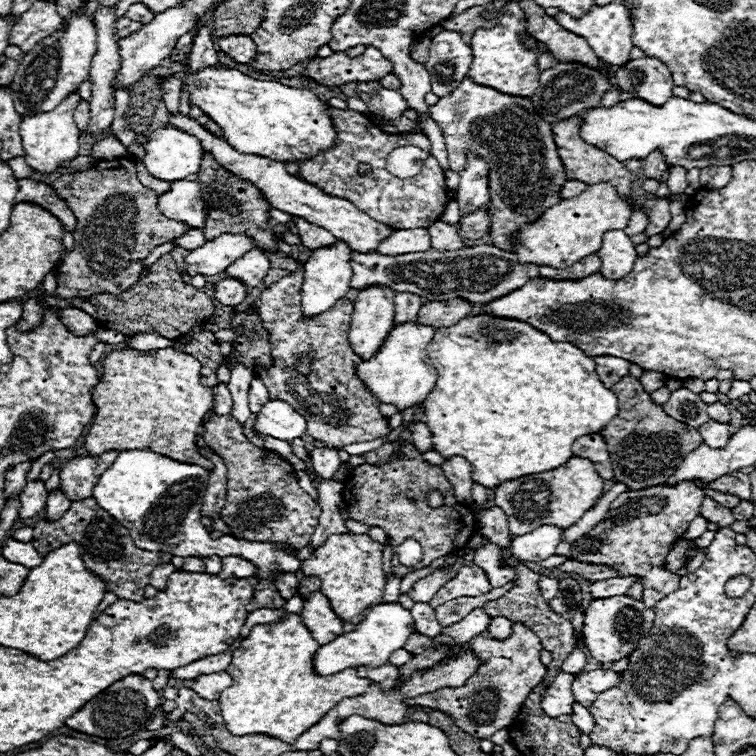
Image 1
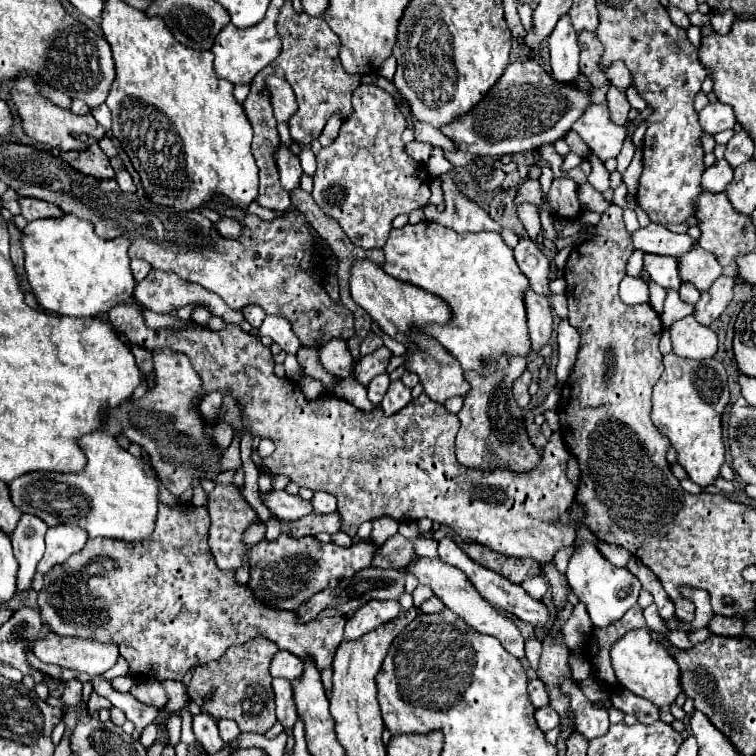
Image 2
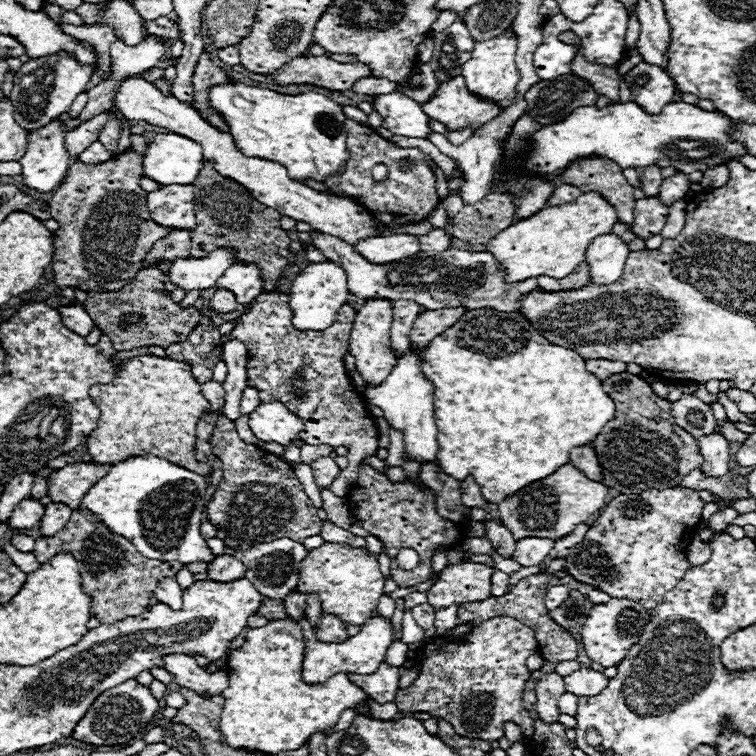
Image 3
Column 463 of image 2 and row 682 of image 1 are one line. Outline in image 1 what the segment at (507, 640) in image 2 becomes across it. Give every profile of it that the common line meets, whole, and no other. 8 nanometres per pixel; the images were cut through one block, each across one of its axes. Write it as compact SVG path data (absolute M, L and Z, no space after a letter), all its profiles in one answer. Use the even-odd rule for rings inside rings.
M592 670L592 672L580 672L576 674L576 680L572 684L572 694L576 696L576 702L582 706L590 706L598 694L612 688L622 680L622 674L612 670Z

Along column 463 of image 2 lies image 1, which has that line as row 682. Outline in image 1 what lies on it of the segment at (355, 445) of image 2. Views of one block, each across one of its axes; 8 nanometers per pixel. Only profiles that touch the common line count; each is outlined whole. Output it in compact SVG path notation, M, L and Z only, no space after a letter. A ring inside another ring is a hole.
M520 622L512 624L512 634L506 640L496 640L488 630L484 630L468 642L467 648L473 650L481 660L478 672L468 678L468 684L460 688L440 688L440 692L416 696L404 702L408 706L426 706L432 710L440 710L448 714L462 732L480 736L480 740L484 740L514 722L526 696L538 682L542 682L546 666L538 656L542 650L540 638Z

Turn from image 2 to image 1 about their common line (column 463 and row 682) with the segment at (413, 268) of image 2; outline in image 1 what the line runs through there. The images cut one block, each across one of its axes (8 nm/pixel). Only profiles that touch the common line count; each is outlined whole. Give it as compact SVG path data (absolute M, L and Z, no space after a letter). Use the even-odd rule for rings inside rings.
M286 612L280 622L270 624L258 624L252 628L250 636L232 652L232 662L228 666L228 674L232 676L234 684L224 690L224 696L220 696L220 708L222 718L232 736L244 736L244 734L268 734L276 736L284 742L294 742L300 734L304 734L308 728L320 722L340 700L348 696L360 696L368 690L370 682L356 676L356 668L346 668L332 676L318 676L312 666L312 656L320 644L312 638L310 630L304 626L302 618L298 614Z

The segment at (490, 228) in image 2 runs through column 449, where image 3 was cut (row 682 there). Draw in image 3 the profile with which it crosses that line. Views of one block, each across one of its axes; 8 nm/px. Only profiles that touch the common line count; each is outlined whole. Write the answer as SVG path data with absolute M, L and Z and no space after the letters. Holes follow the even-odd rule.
M168 654L162 658L164 668L174 676L174 682L186 688L196 690L198 694L208 692L210 696L222 694L228 688L228 674L224 670L216 674L206 674L190 656L186 654Z

